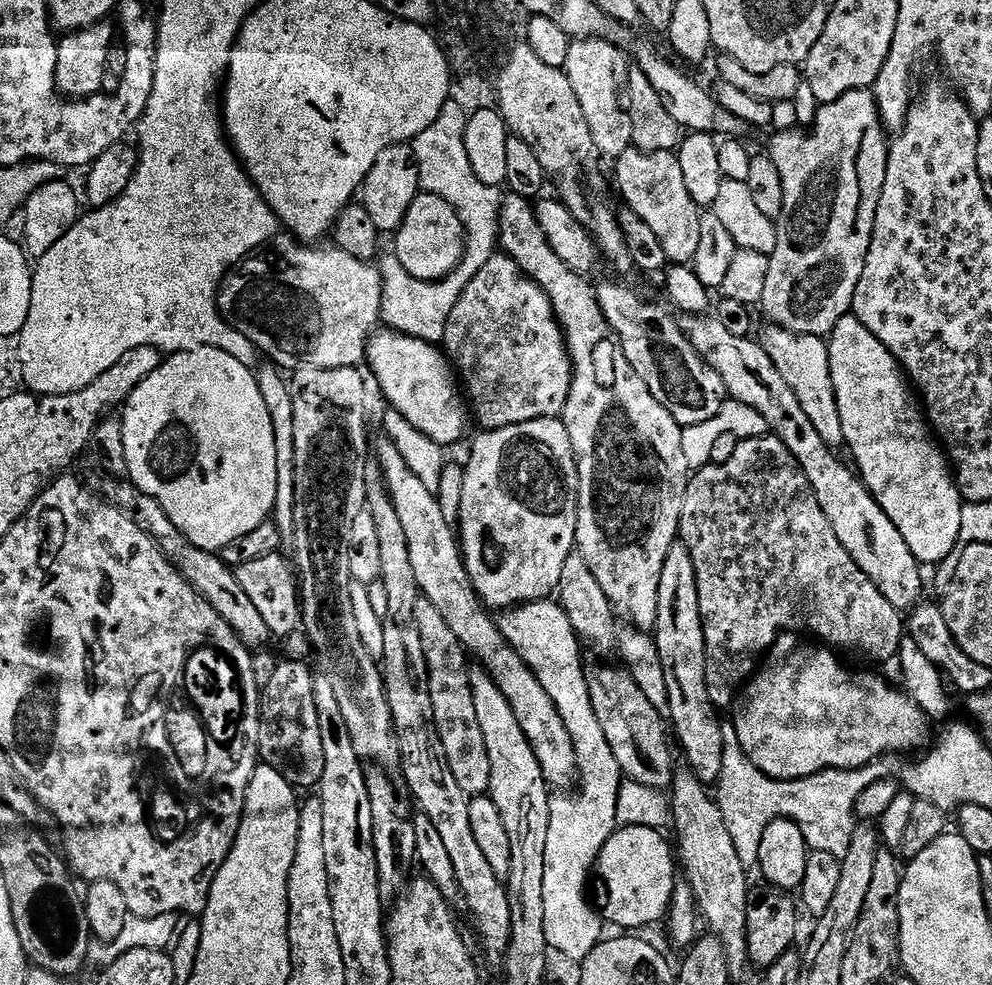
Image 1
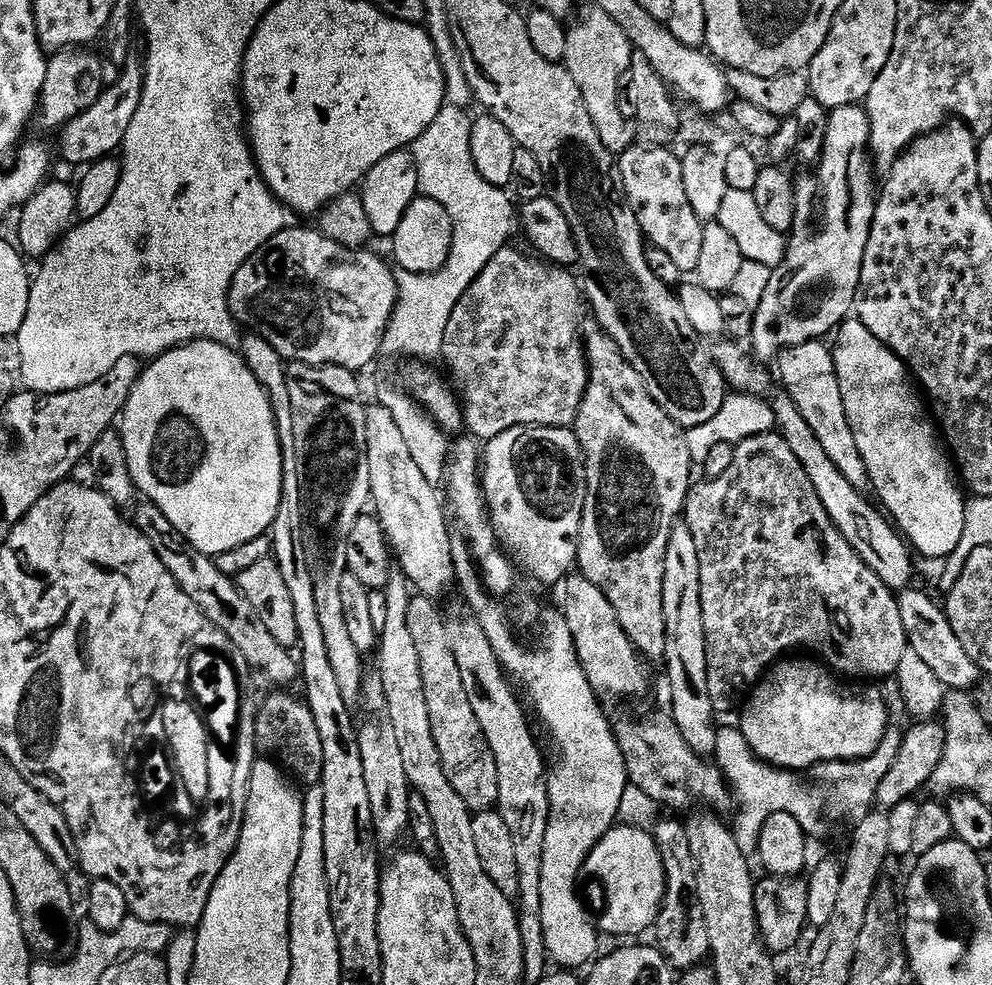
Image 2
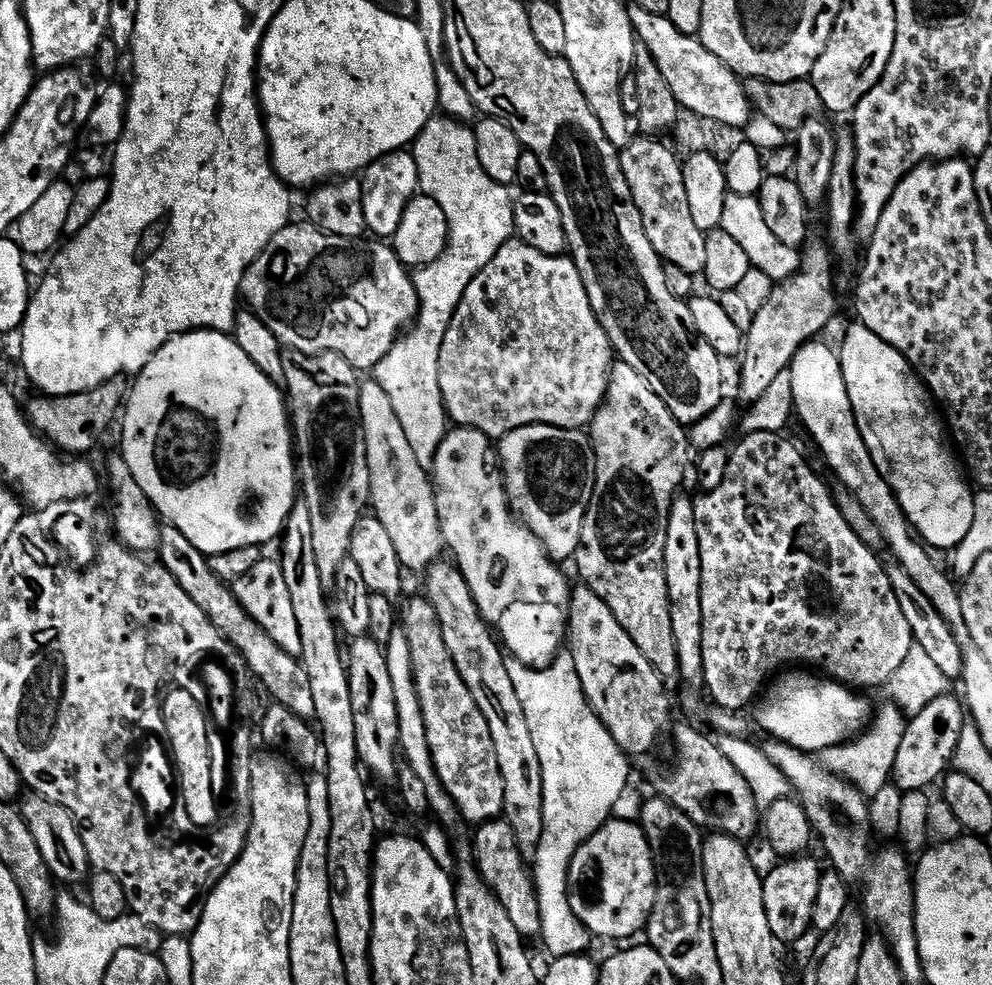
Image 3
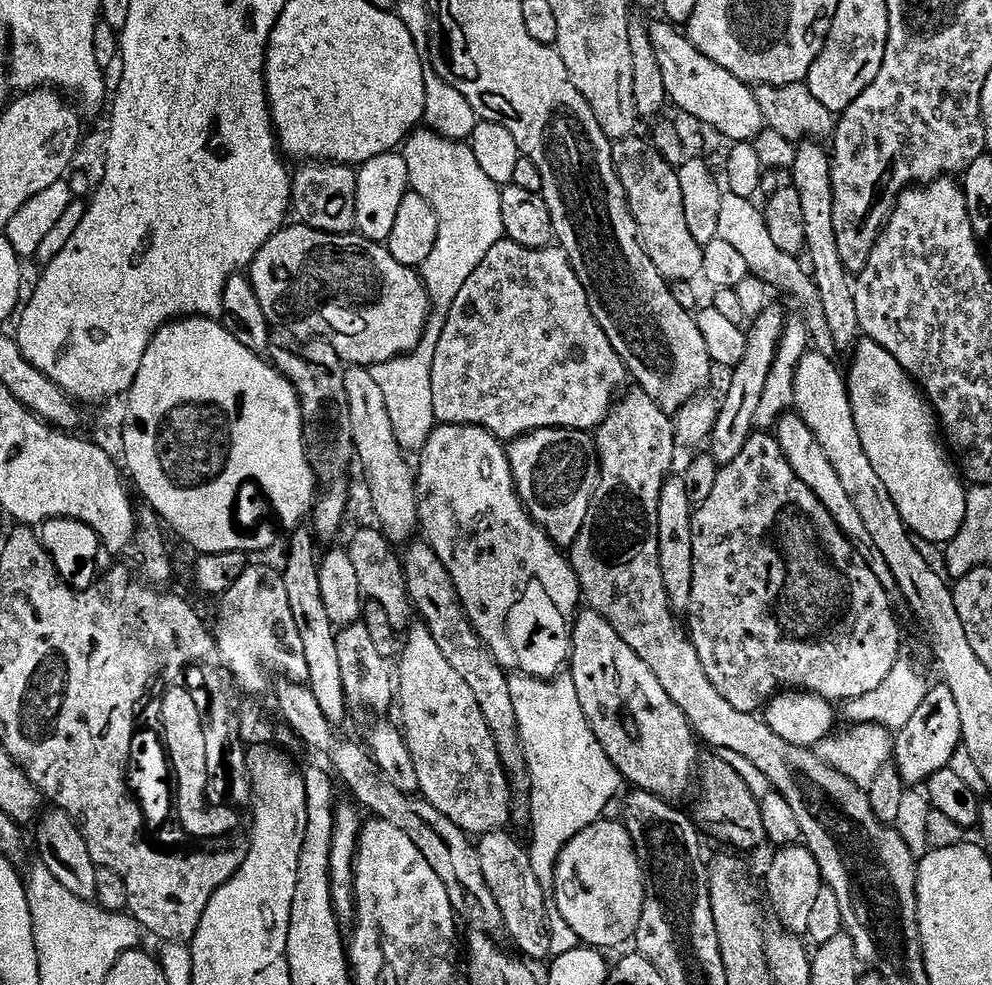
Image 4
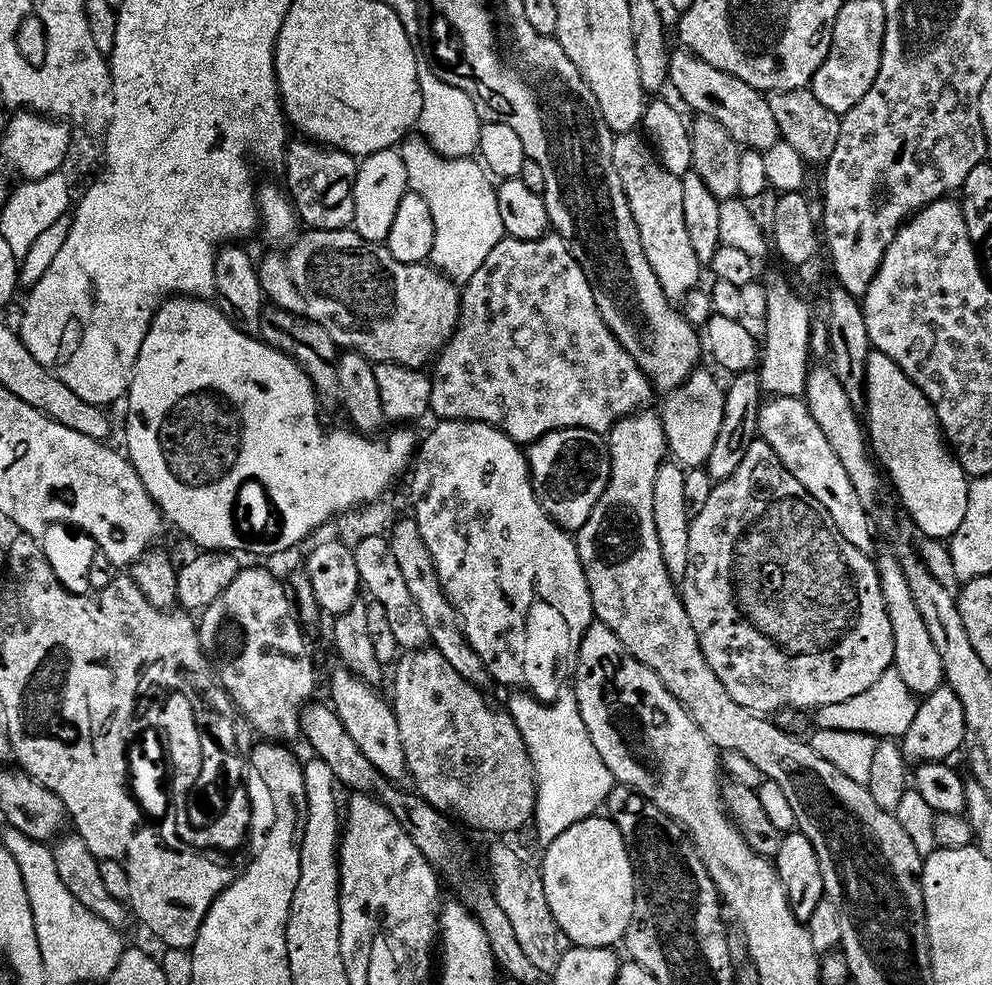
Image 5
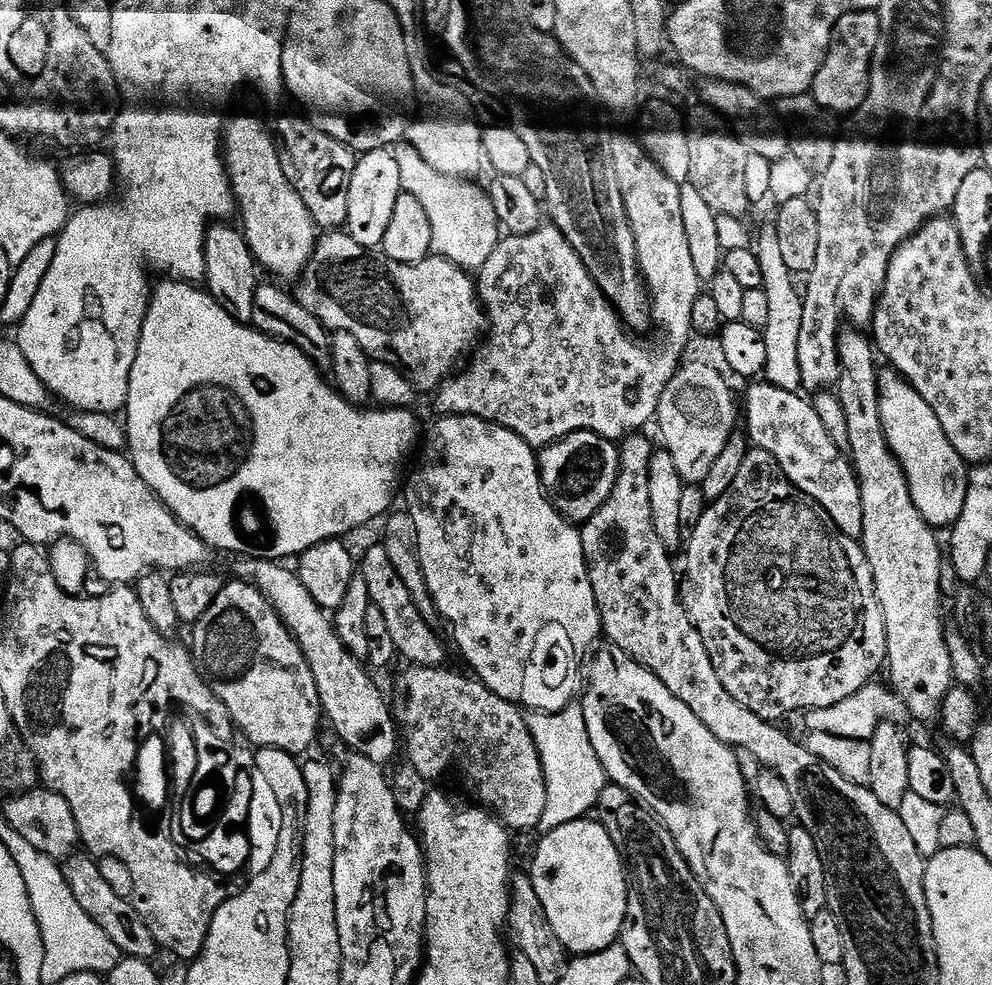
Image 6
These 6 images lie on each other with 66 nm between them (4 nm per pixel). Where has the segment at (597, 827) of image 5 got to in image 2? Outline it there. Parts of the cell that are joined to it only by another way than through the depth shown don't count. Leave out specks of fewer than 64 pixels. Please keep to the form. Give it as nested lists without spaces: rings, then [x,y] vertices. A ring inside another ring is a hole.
[[[614,826],[590,850],[582,872],[585,877],[593,876],[604,887],[604,913],[600,920],[598,916],[598,928],[605,937],[636,936],[655,925],[664,905],[666,874],[651,831]]]

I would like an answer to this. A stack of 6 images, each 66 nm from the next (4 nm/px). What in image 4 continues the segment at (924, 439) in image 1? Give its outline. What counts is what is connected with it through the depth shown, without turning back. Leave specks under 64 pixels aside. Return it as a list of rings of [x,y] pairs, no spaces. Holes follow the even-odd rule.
[[[861,339],[850,357],[850,363],[852,369],[847,369],[846,372],[848,397],[854,410],[858,434],[862,438],[862,450],[866,450],[866,458],[870,458],[870,463],[878,473],[878,478],[882,478],[886,490],[890,490],[890,498],[894,498],[894,506],[898,506],[898,514],[902,514],[904,525],[913,537],[919,538],[925,545],[947,545],[955,539],[963,526],[968,493],[965,481],[942,439],[936,409],[928,403],[920,385],[896,361],[894,354],[878,346],[878,342]]]

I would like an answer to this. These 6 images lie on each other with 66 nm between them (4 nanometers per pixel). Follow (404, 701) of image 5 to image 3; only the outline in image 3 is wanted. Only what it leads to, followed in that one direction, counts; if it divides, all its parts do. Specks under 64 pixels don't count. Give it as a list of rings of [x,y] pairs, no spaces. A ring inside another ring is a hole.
[[[417,594],[405,606],[402,627],[406,642],[410,642],[418,702],[421,703],[426,739],[430,742],[430,754],[440,785],[456,803],[461,821],[469,820],[472,826],[479,826],[503,817],[506,786],[502,786],[502,770],[498,770],[498,754],[494,754],[490,726],[486,726],[478,702],[474,702],[470,690],[466,690],[466,682],[462,682],[462,674],[458,674],[450,650],[446,650],[438,613],[430,606],[427,596]]]

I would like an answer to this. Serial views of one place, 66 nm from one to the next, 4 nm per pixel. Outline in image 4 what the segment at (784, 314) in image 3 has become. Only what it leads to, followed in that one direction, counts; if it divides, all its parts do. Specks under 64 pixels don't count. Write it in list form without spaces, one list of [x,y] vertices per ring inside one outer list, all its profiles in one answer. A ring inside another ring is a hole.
[[[779,306],[766,309],[758,318],[751,321],[746,335],[746,354],[742,362],[731,369],[732,381],[728,384],[728,393],[718,404],[716,414],[716,425],[710,437],[710,455],[714,457],[721,466],[734,462],[738,454],[750,442],[752,433],[757,431],[756,415],[758,414],[758,402],[762,402],[762,390],[766,386],[766,378],[776,361],[776,354],[780,351],[780,339],[784,333],[786,315]]]

